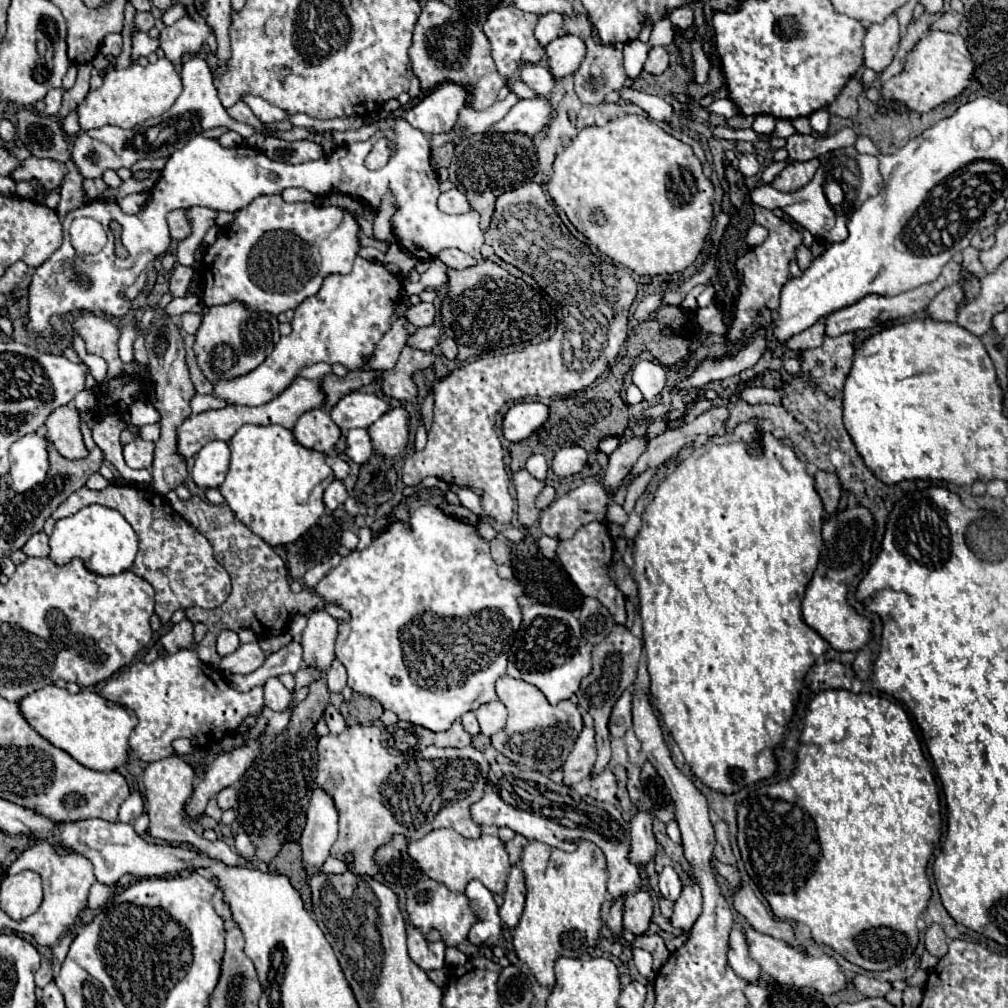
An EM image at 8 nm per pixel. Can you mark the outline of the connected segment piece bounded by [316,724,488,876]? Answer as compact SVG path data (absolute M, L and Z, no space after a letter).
M358 724L358 726L348 726L338 736L332 736L332 734L322 736L318 740L316 750L318 750L316 784L326 794L332 794L332 800L336 802L336 810L340 816L340 834L330 854L340 860L346 860L346 854L352 854L354 860L352 864L348 864L348 870L352 870L352 874L376 876L378 866L374 864L372 854L378 846L386 844L394 834L402 834L408 840L418 840L436 828L454 828L458 834L466 838L478 838L482 834L480 826L472 822L468 806L482 796L482 790L486 786L488 762L484 754L474 746L466 746L466 748L428 746L426 750L418 752L418 762L412 760L412 764L394 766L394 756L386 752L386 748L380 744L380 728Z

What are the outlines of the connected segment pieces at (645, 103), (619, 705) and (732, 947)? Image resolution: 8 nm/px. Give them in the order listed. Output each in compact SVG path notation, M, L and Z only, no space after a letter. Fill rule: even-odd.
M620 88L620 98L622 100L628 100L636 106L640 106L652 120L660 122L660 120L666 120L670 122L672 116L674 116L674 108L672 104L668 104L664 98L660 96L652 96L652 94L646 94L646 92L638 92L634 88Z
M626 690L620 696L620 700L614 704L608 728L614 738L622 738L626 734L626 730L630 728L630 724L632 724L632 692Z
M732 928L732 932L730 932L728 964L740 978L748 978L748 982L756 982L760 978L760 966L758 966L758 962L754 962L750 958L744 930L740 930L740 928Z

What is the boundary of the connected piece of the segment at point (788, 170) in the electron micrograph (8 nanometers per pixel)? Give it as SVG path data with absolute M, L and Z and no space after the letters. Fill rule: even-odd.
M808 160L808 162L792 162L788 164L770 184L772 188L780 190L780 192L792 192L798 190L800 186L806 186L814 172L818 168L818 160Z

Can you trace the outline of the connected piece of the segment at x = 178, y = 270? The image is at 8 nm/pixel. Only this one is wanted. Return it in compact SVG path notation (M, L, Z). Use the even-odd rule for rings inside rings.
M182 264L174 266L172 276L170 276L170 292L172 292L172 296L184 296L186 294L190 278L192 278L194 272L196 270L190 268L190 266L182 266Z

